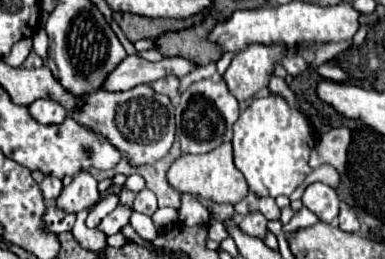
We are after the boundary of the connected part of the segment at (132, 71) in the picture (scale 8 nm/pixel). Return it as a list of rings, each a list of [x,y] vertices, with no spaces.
[[[129,55],[125,57],[117,69],[107,77],[105,81],[105,89],[109,91],[127,91],[135,85],[141,83],[153,83],[161,77],[167,75],[175,75],[175,77],[185,77],[187,73],[191,73],[197,65],[189,59],[183,57],[165,57],[161,61],[145,61],[137,55]]]

